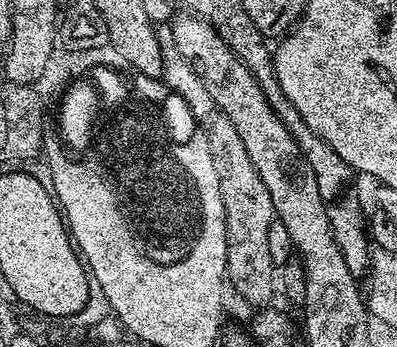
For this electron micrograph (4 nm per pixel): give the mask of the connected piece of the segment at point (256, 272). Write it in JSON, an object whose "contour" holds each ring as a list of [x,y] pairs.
{"contour":[[[221,113],[209,120],[210,132],[204,139],[205,146],[210,148],[212,161],[216,161],[216,177],[220,177],[220,197],[224,197],[224,217],[226,218],[226,236],[228,237],[228,257],[226,258],[226,274],[229,286],[239,291],[250,303],[266,305],[271,302],[276,289],[276,265],[272,257],[268,257],[268,225],[276,218],[272,197],[268,197],[268,188],[256,173],[256,165],[252,165],[252,157],[248,157],[248,149],[244,149],[244,141],[240,133],[236,133],[236,125],[228,121]]]}

